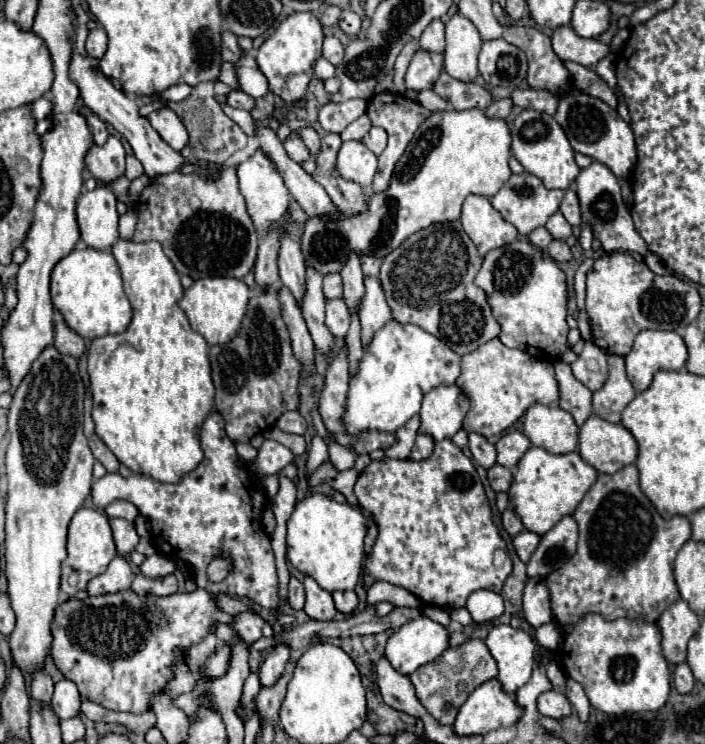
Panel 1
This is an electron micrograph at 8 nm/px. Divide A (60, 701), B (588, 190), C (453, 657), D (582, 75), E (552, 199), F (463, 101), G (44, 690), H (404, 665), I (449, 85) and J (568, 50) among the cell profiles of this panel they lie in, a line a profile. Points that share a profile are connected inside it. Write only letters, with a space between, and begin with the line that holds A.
A
B
C
D
E
F I
G
H
J

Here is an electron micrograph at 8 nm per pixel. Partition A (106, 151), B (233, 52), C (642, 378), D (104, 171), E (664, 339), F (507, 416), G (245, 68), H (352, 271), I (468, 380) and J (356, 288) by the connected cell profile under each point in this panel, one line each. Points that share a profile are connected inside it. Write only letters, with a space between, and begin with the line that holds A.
A D
B
C E
F I
G
H J

